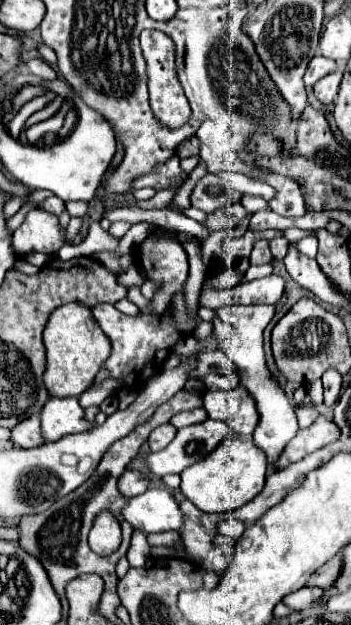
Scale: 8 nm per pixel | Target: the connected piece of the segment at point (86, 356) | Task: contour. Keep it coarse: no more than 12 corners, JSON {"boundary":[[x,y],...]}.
{"boundary":[[82,303],[46,325],[44,385],[78,397],[108,359],[110,341]]}

